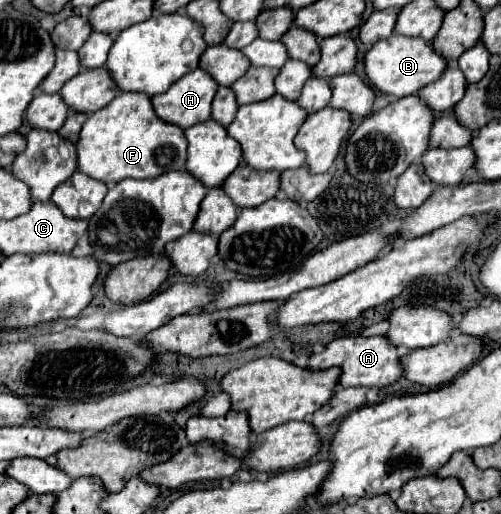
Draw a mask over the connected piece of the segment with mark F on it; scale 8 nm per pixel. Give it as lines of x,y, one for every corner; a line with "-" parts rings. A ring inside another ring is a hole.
119,93
107,107
87,117
75,147
77,169
101,183
107,183
107,187
113,187
129,177
155,179
167,171
183,171
187,139
181,127
169,125
153,113
153,105
147,95

